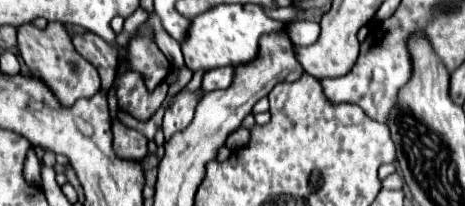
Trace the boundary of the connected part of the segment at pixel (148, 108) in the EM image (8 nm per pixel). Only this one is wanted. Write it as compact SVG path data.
M134 71L118 73L112 87L116 91L118 107L138 121L148 121L156 113L156 109L162 105L164 97L166 97L166 91L168 91L168 83L162 81L150 93L146 89L142 77Z

